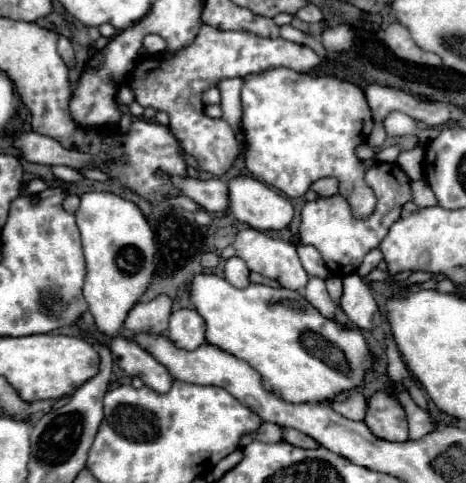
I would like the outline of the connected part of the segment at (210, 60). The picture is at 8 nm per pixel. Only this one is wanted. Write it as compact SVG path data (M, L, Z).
M203 25L193 45L171 55L141 59L129 79L137 103L143 107L153 107L165 111L171 117L171 131L181 141L183 151L197 159L203 171L213 175L223 175L231 169L235 157L239 155L237 135L229 123L223 119L211 119L203 111L201 95L205 89L215 87L221 79L247 77L251 73L265 71L269 67L289 67L297 73L311 73L321 65L321 59L313 49L277 39L263 39L247 31L219 31Z

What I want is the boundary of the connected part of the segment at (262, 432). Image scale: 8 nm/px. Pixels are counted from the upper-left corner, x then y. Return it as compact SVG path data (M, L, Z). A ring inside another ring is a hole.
M261 423L261 427L255 431L255 433L245 433L239 441L239 447L245 447L249 445L249 441L263 441L263 443L277 443L283 439L283 433L281 433L281 427L275 425L275 423Z

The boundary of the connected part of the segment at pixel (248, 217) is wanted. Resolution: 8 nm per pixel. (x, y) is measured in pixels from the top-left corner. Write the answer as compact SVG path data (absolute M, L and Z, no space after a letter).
M237 175L229 181L229 213L257 231L281 231L293 221L293 205L265 183Z

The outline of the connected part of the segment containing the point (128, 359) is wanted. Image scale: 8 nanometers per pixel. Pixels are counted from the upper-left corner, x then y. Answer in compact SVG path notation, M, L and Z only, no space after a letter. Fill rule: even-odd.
M115 337L111 341L111 355L125 373L141 377L143 383L157 393L167 393L175 381L173 375L135 341Z

